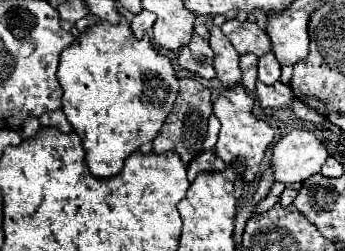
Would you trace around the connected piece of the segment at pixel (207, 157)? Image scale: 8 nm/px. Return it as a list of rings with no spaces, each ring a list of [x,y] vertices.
[[[203,150],[197,156],[197,160],[191,160],[191,166],[187,166],[187,174],[193,182],[199,172],[223,172],[225,168],[227,164],[223,164],[223,160],[219,160],[219,156],[215,156],[213,150]]]

